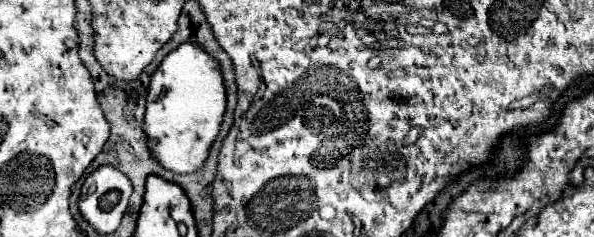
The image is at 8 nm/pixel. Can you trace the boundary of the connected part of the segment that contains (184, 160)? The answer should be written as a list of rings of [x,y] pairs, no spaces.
[[[185,42],[169,52],[153,72],[147,88],[143,132],[153,160],[175,174],[197,172],[219,134],[225,106],[227,98],[219,66],[205,50]]]

